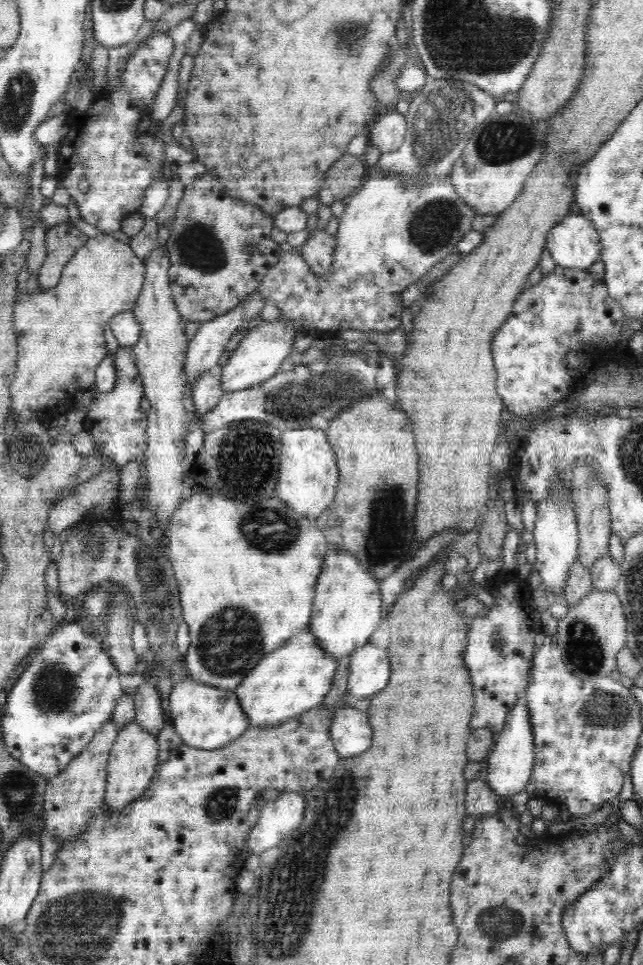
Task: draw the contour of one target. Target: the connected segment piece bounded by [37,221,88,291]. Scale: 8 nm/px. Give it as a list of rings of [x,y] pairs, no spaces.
[[[64,221],[46,230],[46,256],[37,275],[40,291],[56,287],[65,262],[86,240],[88,236],[70,221]]]

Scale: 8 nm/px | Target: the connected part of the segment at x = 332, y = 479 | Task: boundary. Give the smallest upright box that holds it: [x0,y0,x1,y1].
[278,428,339,518]

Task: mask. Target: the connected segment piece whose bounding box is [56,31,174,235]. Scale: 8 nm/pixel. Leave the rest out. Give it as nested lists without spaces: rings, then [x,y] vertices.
[[[160,31],[150,35],[148,40],[134,50],[122,66],[119,66],[118,76],[122,82],[121,87],[116,86],[112,92],[105,92],[95,99],[87,111],[72,110],[70,114],[64,114],[64,119],[68,123],[68,132],[56,152],[59,158],[60,180],[66,192],[76,202],[81,214],[80,218],[88,224],[94,224],[104,234],[118,232],[122,221],[140,209],[144,202],[144,192],[156,182],[156,178],[164,170],[166,152],[160,138],[160,132],[164,130],[162,127],[164,122],[152,119],[150,116],[160,85],[168,74],[168,64],[173,50],[174,43],[168,32]]]

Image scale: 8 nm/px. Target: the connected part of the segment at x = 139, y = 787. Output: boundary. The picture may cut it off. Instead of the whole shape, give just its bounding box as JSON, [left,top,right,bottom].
[103,721,160,810]

